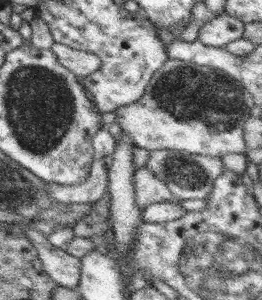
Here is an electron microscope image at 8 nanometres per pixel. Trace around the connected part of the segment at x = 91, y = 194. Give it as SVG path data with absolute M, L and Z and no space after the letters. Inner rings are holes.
M95 159L91 165L91 174L85 182L77 185L47 183L46 194L56 202L64 204L93 204L108 192L109 168L105 160Z

